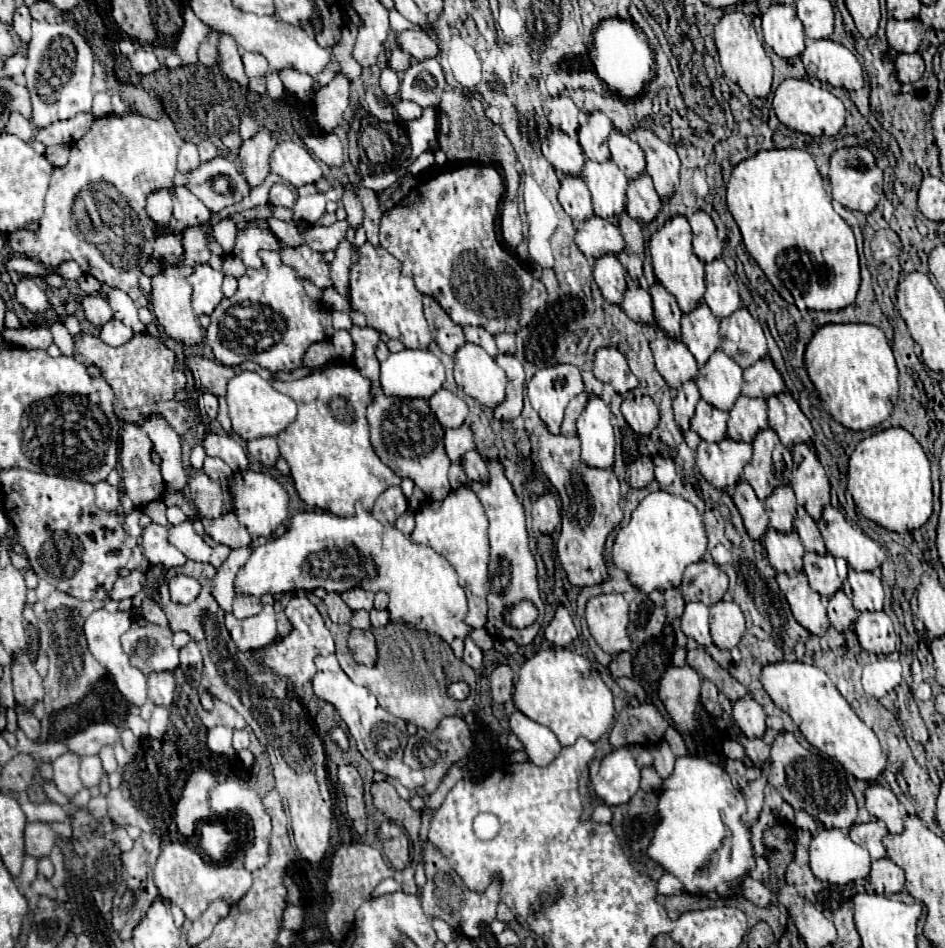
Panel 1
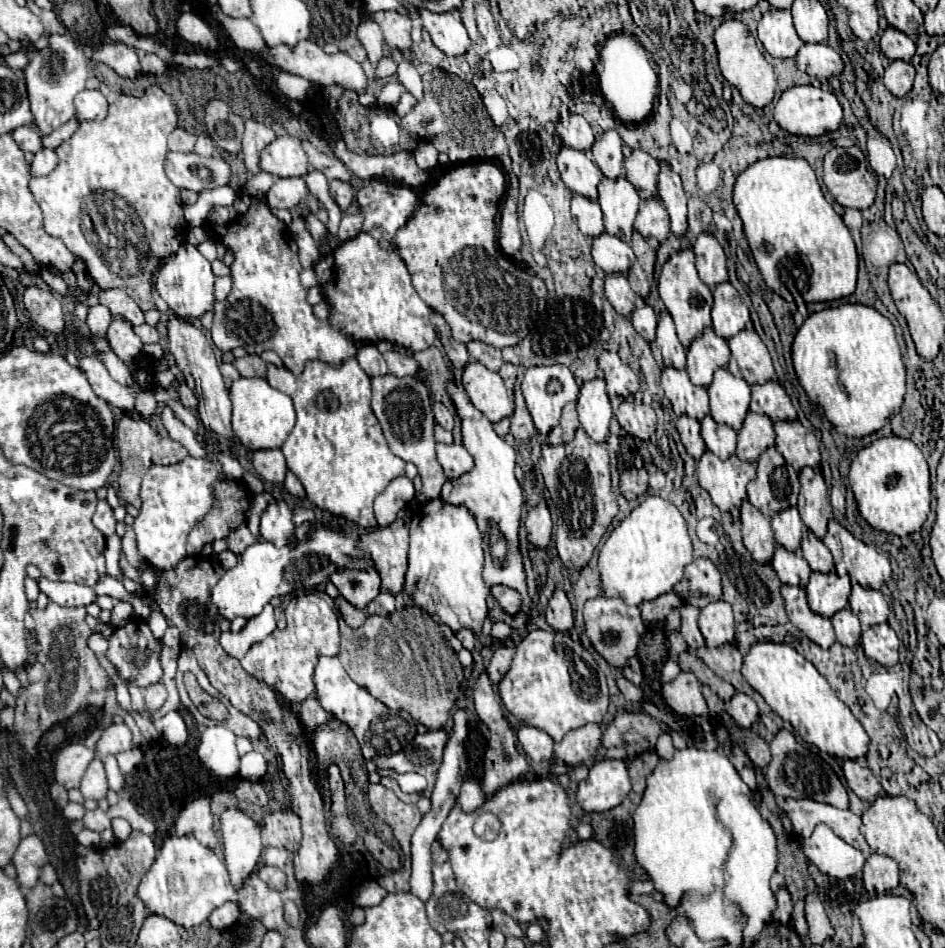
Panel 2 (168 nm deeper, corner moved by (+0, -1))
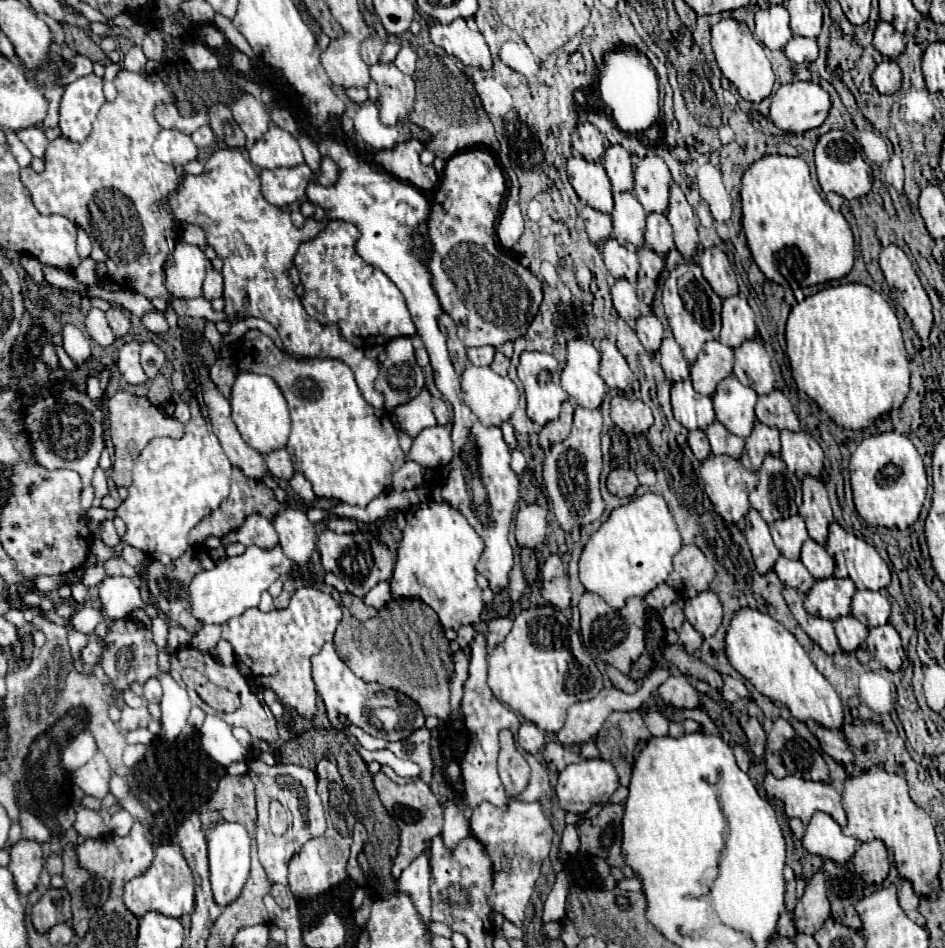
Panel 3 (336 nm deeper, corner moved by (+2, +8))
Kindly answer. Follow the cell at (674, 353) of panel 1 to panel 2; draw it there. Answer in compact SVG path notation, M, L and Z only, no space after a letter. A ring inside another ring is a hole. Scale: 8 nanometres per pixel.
M663 368L661 386L665 396L671 400L673 412L677 416L691 416L695 420L703 420L709 414L709 396L701 386L693 386L685 370Z

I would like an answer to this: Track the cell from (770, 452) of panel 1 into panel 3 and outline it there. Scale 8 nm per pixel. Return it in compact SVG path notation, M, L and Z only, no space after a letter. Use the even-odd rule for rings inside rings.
M767 455L761 469L757 471L759 483L749 493L751 507L759 511L759 515L771 525L781 517L789 517L797 513L795 495L801 481L785 469L785 463L777 455Z

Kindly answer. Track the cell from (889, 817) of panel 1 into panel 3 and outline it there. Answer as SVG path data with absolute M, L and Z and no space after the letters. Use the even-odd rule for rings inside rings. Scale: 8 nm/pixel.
M817 727L817 739L821 741L823 751L831 755L839 765L851 765L855 761L855 755L851 753L843 731L831 731L825 727Z

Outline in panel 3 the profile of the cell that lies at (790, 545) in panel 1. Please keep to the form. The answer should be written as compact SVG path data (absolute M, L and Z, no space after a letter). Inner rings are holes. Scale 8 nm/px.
M781 555L777 559L773 571L777 573L777 577L781 579L781 583L785 587L793 587L801 593L807 593L809 585L813 585L811 573L805 569L805 565L801 565L799 559L787 559L785 555Z

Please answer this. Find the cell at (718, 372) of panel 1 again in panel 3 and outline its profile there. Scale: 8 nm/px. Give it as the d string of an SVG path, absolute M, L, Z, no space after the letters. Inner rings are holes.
M729 375L723 381L719 381L715 393L713 393L713 407L717 419L739 437L747 437L753 429L755 421L755 401L757 393L751 387L745 387L737 381L737 377Z

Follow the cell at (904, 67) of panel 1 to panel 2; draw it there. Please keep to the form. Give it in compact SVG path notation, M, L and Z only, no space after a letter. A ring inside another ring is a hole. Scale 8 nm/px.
M895 60L895 62L891 62L891 64L885 68L883 84L885 84L885 88L887 88L893 96L903 98L903 96L907 96L907 94L911 92L913 78L915 78L915 68L913 68L909 62Z

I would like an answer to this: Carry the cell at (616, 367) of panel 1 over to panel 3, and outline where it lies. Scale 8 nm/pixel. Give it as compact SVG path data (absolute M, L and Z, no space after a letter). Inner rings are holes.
M603 339L601 341L601 371L599 375L603 377L605 385L609 389L619 389L625 395L633 395L635 389L639 389L639 381L635 373L629 369L625 357L619 353L613 341Z

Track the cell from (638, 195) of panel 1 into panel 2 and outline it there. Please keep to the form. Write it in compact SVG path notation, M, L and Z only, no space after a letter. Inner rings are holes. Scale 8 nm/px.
M659 198L641 202L635 220L635 230L643 238L653 238L657 242L665 242L669 238L669 214Z

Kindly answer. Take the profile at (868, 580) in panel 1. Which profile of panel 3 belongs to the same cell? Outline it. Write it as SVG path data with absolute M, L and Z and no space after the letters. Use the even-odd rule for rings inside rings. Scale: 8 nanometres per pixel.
M855 591L851 603L851 615L863 625L885 625L891 612L887 597L879 591Z

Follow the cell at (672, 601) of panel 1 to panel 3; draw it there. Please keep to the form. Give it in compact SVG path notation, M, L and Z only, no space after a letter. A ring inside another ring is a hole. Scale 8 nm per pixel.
M677 603L669 605L669 607L663 611L663 625L665 625L667 629L675 629L675 631L679 631L683 619L685 619L683 609L681 609Z

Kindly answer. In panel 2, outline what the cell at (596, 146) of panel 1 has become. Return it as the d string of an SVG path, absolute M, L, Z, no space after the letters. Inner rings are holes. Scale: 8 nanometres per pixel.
M607 130L605 134L597 136L591 154L595 164L601 168L601 172L611 178L619 180L623 178L623 140L615 130Z

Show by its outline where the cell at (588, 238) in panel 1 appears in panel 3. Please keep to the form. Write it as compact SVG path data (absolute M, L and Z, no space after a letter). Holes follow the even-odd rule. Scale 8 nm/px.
M613 237L605 239L601 245L599 245L599 251L603 255L603 261L605 261L605 267L607 271L617 279L617 277L629 277L631 281L637 277L637 253L635 251L629 251L627 247L619 245Z

